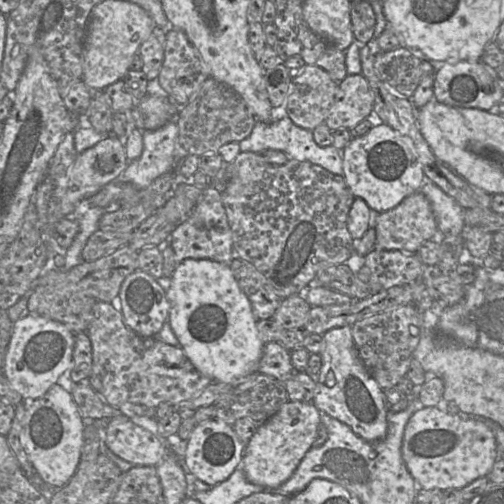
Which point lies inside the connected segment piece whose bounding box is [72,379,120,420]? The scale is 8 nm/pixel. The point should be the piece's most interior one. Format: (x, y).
(91, 405)

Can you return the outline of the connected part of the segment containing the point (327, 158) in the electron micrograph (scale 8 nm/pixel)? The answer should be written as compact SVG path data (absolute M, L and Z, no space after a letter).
M283 116L271 123L256 122L251 134L239 142L241 152L263 153L266 150L279 150L289 159L309 161L336 175L343 175L343 161L340 151L330 145L320 147L316 144L313 133L295 125L288 116Z

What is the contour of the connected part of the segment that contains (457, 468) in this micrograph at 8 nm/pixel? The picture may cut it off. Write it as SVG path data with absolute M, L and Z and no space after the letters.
M423 407L410 417L405 427L401 452L407 469L420 489L459 490L490 473L498 459L498 450L494 433L484 420L489 419L467 413L448 414L438 407Z

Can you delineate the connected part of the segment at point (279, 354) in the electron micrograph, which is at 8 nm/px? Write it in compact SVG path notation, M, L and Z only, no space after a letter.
M277 342L265 344L257 372L271 376L280 382L285 382L297 373L291 363L291 352Z

